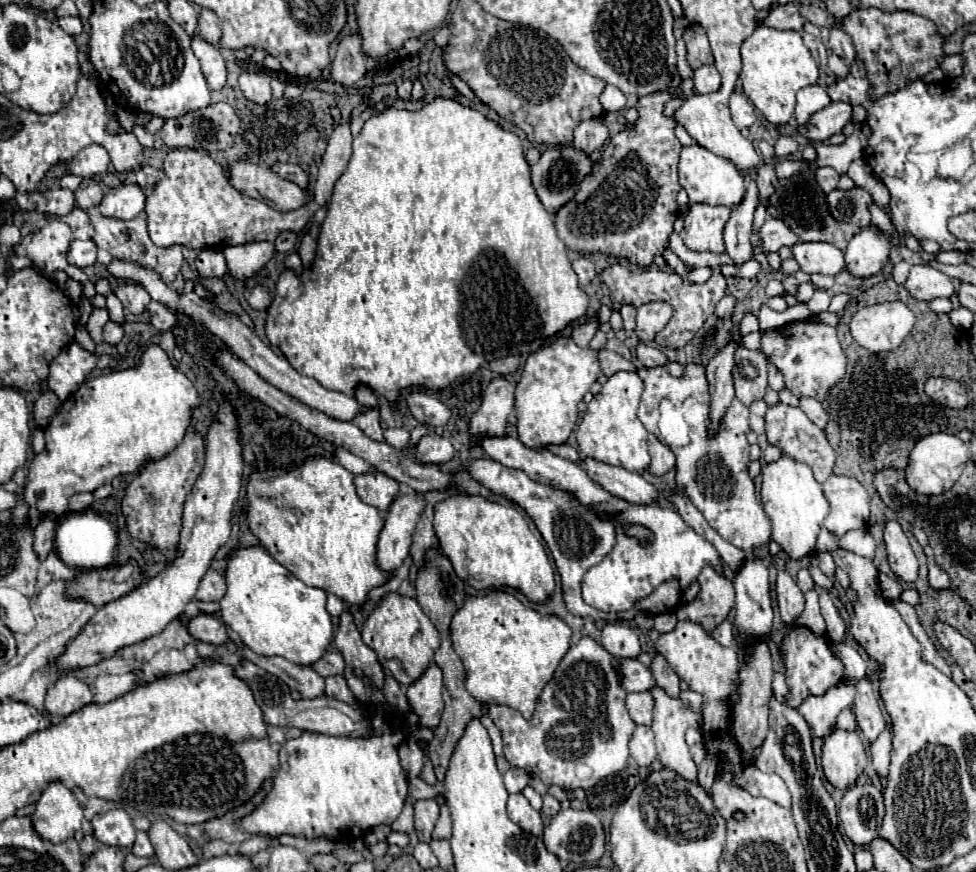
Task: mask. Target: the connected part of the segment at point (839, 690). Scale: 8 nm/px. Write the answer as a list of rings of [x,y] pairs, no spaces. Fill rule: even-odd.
[[[840,682],[826,694],[810,696],[802,702],[798,712],[810,724],[812,736],[828,736],[834,730],[836,716],[854,702],[854,692],[854,686]]]

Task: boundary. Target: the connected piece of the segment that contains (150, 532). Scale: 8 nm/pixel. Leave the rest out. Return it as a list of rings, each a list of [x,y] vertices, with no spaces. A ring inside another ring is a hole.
[[[186,432],[184,440],[176,446],[174,452],[166,454],[160,460],[148,460],[128,484],[124,500],[122,500],[122,514],[126,518],[126,526],[132,538],[142,540],[150,546],[160,550],[176,548],[180,542],[182,530],[182,508],[192,484],[196,482],[198,474],[204,466],[204,436],[196,432]]]

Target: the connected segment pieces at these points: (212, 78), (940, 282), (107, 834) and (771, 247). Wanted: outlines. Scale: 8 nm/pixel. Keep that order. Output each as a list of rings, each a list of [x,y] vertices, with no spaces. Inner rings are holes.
[[[200,36],[192,38],[192,50],[202,64],[202,72],[212,90],[222,90],[226,86],[226,64],[218,46],[206,42]]]
[[[926,264],[912,266],[904,286],[910,292],[910,296],[926,302],[932,298],[950,298],[952,294],[956,294],[952,278],[948,278],[940,270],[934,270]]]
[[[108,810],[90,820],[94,836],[106,846],[132,848],[134,844],[134,824],[124,810]]]
[[[768,218],[764,222],[764,226],[758,232],[758,238],[760,238],[760,244],[754,250],[760,250],[764,254],[778,252],[782,246],[796,244],[794,232],[790,232],[790,228],[786,228],[786,224],[782,224],[782,220],[774,220],[774,218]]]

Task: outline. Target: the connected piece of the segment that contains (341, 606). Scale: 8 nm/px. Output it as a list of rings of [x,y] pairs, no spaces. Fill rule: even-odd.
[[[330,594],[330,596],[328,596],[328,606],[326,606],[326,610],[328,610],[330,616],[340,616],[340,614],[346,610],[346,604],[344,604],[340,598],[336,598],[334,594]]]

